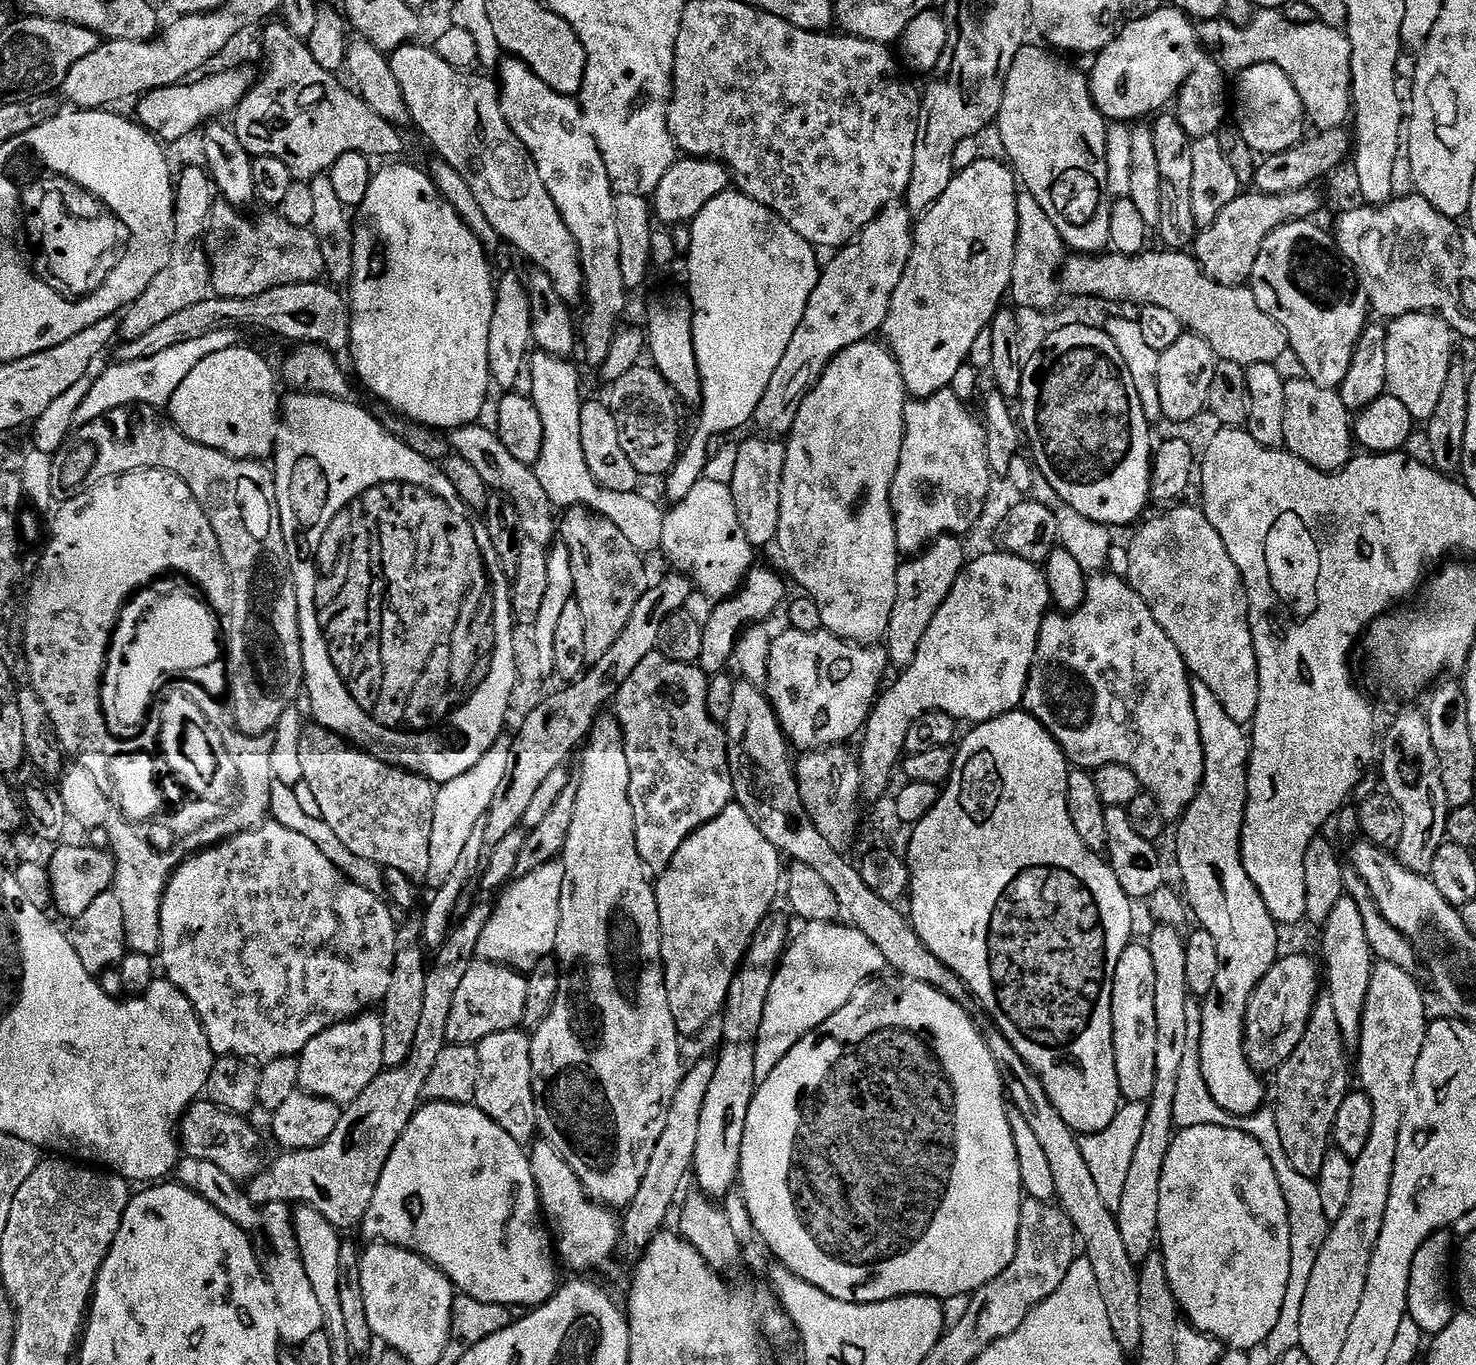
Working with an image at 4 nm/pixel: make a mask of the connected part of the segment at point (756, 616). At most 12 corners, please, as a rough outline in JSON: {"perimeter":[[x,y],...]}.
{"perimeter":[[754,566],[705,619],[698,666],[721,675],[741,632],[785,603],[783,580]]}

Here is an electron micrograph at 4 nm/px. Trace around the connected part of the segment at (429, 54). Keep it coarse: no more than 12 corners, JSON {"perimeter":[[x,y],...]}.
{"perimeter":[[431,47],[390,56],[412,124],[486,222],[584,296],[574,234],[495,79]]}

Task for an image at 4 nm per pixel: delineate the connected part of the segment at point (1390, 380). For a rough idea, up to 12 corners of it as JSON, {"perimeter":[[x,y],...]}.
{"perimeter":[[1411,312],[1387,325],[1386,389],[1413,421],[1442,399],[1454,333]]}

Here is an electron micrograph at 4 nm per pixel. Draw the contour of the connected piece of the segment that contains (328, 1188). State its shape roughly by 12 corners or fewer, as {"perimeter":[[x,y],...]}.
{"perimeter":[[491,903],[459,917],[426,974],[418,1038],[317,1148],[281,1151],[250,1202],[363,1225],[386,1158],[449,1043]]}

